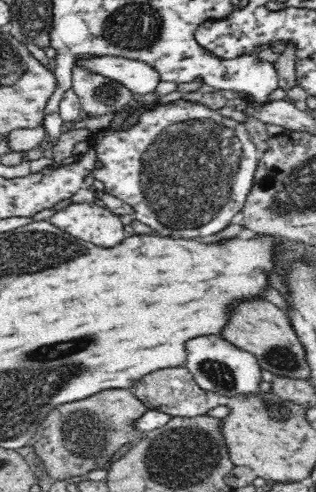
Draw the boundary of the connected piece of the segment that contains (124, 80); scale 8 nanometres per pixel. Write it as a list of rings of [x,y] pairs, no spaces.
[[[104,55],[89,61],[75,62],[76,65],[84,65],[86,69],[117,80],[138,95],[156,91],[161,81],[156,68],[142,60]]]

